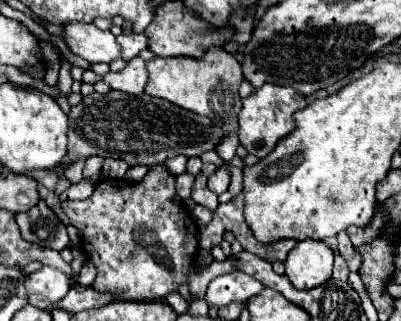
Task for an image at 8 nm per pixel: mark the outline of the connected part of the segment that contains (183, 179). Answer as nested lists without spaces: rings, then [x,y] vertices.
[[[188,172],[176,176],[176,192],[178,192],[178,196],[180,196],[182,200],[188,200],[188,198],[190,198],[194,180],[196,180],[196,178],[194,178],[192,174],[188,174]]]

